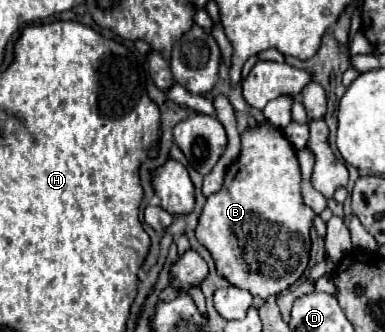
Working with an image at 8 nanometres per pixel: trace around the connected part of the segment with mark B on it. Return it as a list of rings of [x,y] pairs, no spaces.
[[[261,125],[241,133],[241,153],[227,167],[221,191],[207,197],[195,235],[213,255],[221,277],[255,297],[267,299],[269,295],[279,295],[303,275],[309,261],[309,225],[313,217],[313,209],[303,203],[299,161],[291,143],[273,125]]]

